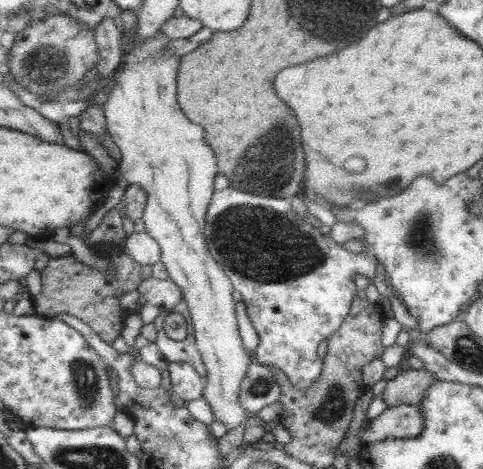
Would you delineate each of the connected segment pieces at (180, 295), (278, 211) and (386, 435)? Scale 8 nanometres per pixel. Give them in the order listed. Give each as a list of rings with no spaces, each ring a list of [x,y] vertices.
[[[150,277],[138,289],[145,298],[145,304],[140,311],[144,324],[155,322],[158,317],[174,312],[185,299],[183,288],[172,278],[163,280]]]
[[[231,186],[222,190],[217,190],[214,192],[214,196],[209,204],[205,232],[208,236],[208,243],[210,244],[212,255],[219,261],[222,267],[224,267],[225,272],[228,273],[230,279],[232,279],[237,287],[238,292],[240,292],[246,307],[246,312],[258,334],[259,344],[254,351],[255,363],[266,367],[277,367],[284,373],[286,380],[292,387],[298,390],[304,390],[305,388],[312,387],[312,385],[318,381],[320,373],[322,373],[323,362],[318,357],[316,348],[320,342],[338,331],[338,328],[340,328],[340,325],[344,322],[346,315],[349,313],[352,300],[357,296],[356,292],[358,289],[354,284],[356,274],[362,274],[362,276],[366,276],[366,278],[373,280],[376,276],[378,260],[374,255],[368,253],[368,251],[350,252],[342,245],[336,244],[334,240],[328,238],[327,235],[323,235],[318,227],[314,227],[314,224],[311,224],[309,219],[302,219],[303,216],[298,215],[298,212],[294,211],[290,203],[291,198],[283,199],[282,197],[275,196],[260,196],[258,193],[242,192]]]
[[[402,404],[389,407],[379,417],[370,420],[359,434],[362,450],[366,443],[386,439],[410,439],[418,436],[424,428],[424,417],[420,406]]]

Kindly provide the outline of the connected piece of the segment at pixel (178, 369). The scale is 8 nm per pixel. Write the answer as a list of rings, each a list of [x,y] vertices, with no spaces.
[[[170,362],[170,372],[175,394],[182,397],[186,403],[202,398],[205,382],[192,364]]]

